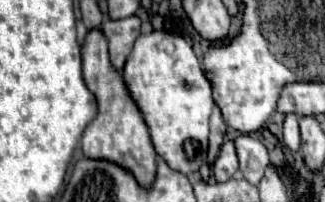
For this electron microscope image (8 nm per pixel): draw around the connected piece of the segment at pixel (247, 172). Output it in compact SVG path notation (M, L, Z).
M251 136L235 138L235 146L239 156L239 170L243 172L245 180L257 186L269 164L267 148L257 138L251 138Z

